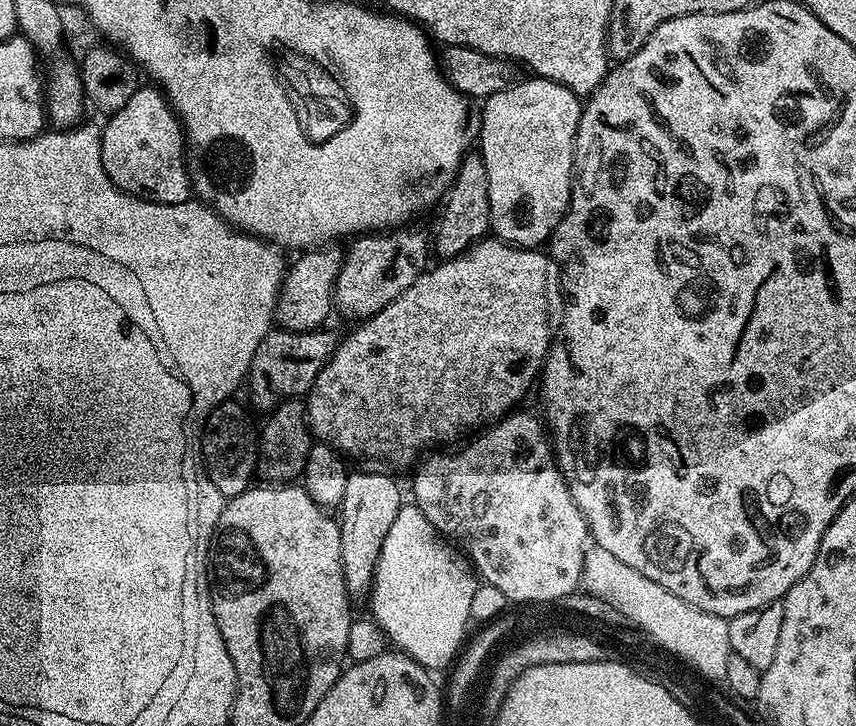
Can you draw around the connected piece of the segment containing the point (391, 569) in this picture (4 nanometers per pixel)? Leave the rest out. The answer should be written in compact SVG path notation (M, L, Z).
M415 502L401 503L398 515L394 517L390 531L386 533L386 542L382 542L382 550L376 559L376 573L370 593L370 616L384 632L385 641L423 668L447 669L465 647L466 637L469 635L468 624L472 620L474 590L477 586L478 576L468 557L453 547L434 526L430 526L430 522L426 522L426 514L422 514Z

